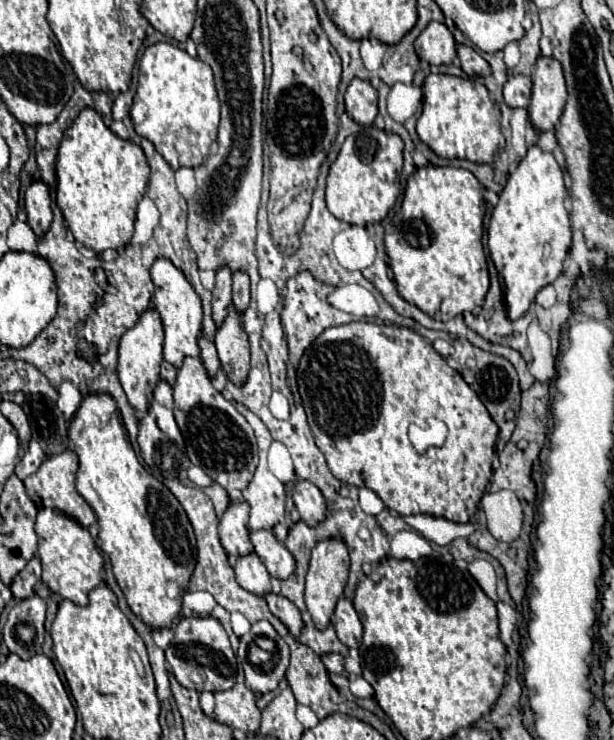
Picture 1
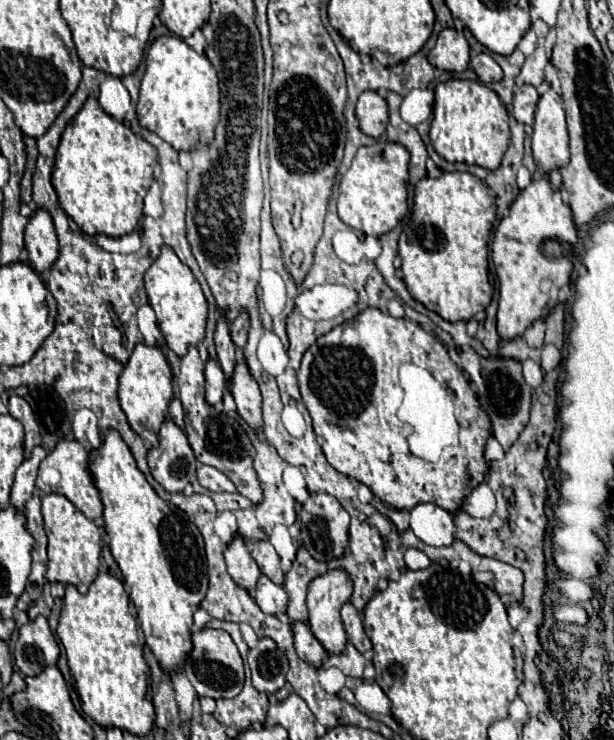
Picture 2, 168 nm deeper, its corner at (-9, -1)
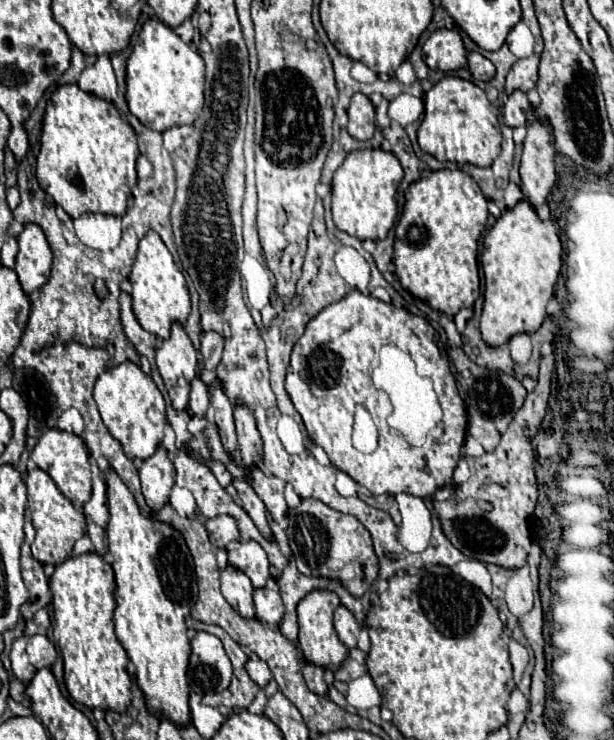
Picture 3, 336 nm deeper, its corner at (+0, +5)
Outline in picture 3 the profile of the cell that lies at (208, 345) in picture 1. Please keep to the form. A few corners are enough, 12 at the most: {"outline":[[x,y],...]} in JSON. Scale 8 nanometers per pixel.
{"outline":[[195,376],[191,382],[189,410],[193,416],[207,414],[209,392]]}

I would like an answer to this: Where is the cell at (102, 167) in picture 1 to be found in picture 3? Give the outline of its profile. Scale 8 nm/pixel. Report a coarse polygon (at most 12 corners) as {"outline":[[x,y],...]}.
{"outline":[[77,84],[53,92],[37,180],[71,218],[123,216],[137,134]]}

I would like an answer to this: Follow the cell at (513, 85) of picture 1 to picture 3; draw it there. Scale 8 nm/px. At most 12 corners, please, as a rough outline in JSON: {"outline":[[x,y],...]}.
{"outline":[[515,90],[503,106],[505,124],[525,126],[531,108],[527,94]]}

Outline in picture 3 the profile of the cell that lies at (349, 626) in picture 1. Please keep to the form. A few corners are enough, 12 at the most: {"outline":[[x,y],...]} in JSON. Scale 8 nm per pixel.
{"outline":[[343,604],[333,622],[347,648],[357,646],[361,628]]}

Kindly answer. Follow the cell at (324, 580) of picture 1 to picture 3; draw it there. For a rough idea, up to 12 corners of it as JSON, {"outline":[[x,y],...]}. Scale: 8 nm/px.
{"outline":[[311,590],[299,604],[299,648],[335,670],[347,646],[333,626],[339,596]]}

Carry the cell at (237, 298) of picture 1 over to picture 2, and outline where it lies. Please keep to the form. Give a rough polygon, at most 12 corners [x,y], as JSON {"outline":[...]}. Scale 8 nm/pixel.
{"outline":[[248,314],[230,324],[230,338],[238,350],[246,346]]}

